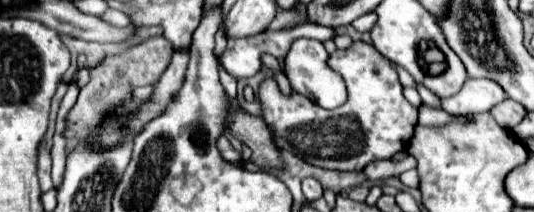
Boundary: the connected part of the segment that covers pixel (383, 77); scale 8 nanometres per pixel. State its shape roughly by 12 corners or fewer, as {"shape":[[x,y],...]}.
{"shape":[[372,45],[330,55],[330,111],[260,85],[278,149],[362,171],[410,145],[418,111]]}

